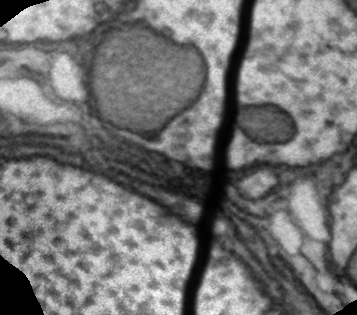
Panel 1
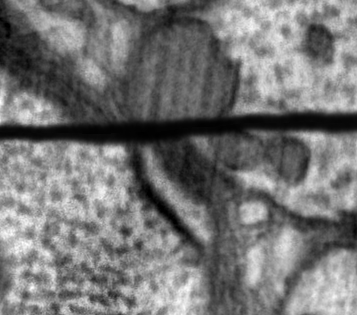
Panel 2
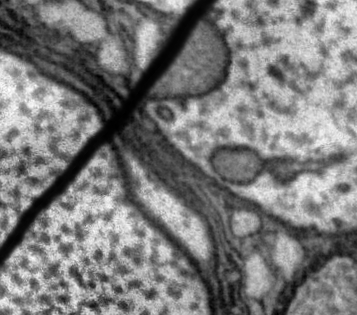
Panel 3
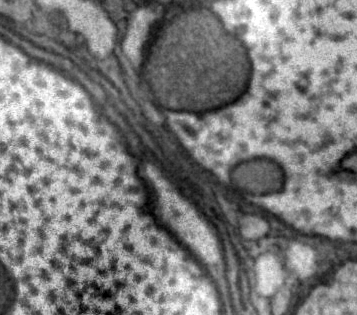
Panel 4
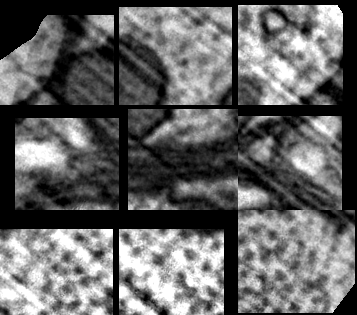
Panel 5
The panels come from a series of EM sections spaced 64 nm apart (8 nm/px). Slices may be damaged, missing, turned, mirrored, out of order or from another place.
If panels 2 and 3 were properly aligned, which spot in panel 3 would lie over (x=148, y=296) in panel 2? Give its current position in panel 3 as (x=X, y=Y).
(x=140, y=304)

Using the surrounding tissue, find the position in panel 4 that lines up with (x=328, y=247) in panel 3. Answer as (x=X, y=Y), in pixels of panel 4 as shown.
(x=336, y=254)

